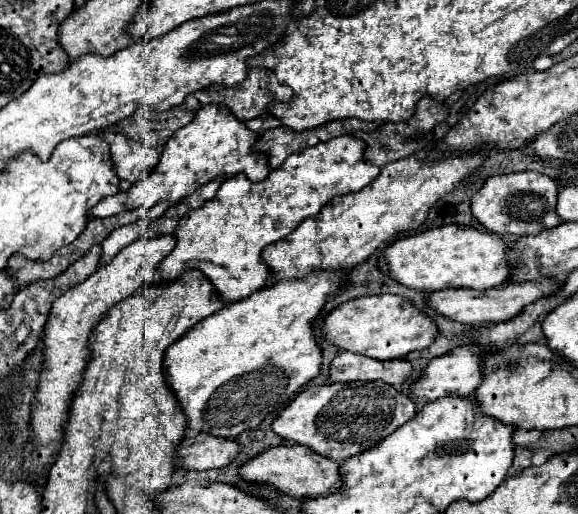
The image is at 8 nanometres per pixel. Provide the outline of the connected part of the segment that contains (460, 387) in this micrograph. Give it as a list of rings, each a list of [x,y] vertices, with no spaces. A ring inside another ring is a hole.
[[[458,346],[450,352],[446,352],[444,356],[434,358],[420,374],[420,378],[412,384],[412,388],[408,390],[408,398],[412,402],[416,400],[424,400],[424,402],[434,402],[438,398],[444,396],[460,396],[460,398],[468,398],[474,394],[474,388],[478,388],[480,384],[480,370],[478,370],[478,356],[482,356],[482,346]]]

